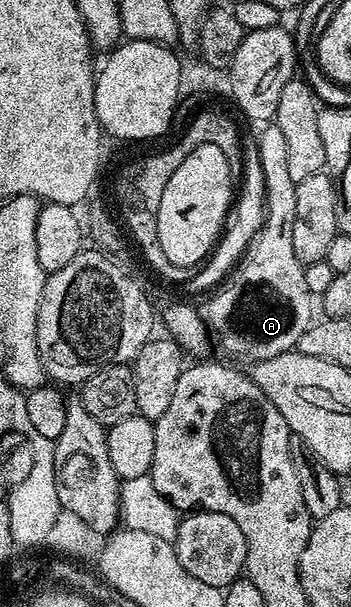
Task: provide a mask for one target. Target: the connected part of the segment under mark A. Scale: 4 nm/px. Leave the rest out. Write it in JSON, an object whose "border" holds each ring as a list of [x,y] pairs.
{"border":[[[274,122],[265,123],[261,128],[264,129],[258,132],[257,146],[265,179],[265,218],[235,267],[211,293],[212,301],[206,311],[206,323],[215,343],[216,340],[220,343],[226,355],[237,356],[247,362],[274,358],[283,352],[293,351],[298,338],[302,338],[304,331],[314,323],[314,297],[310,290],[306,290],[305,264],[298,258],[298,254],[294,254],[296,183],[294,178],[290,178],[290,154],[286,150],[286,137]]]}

